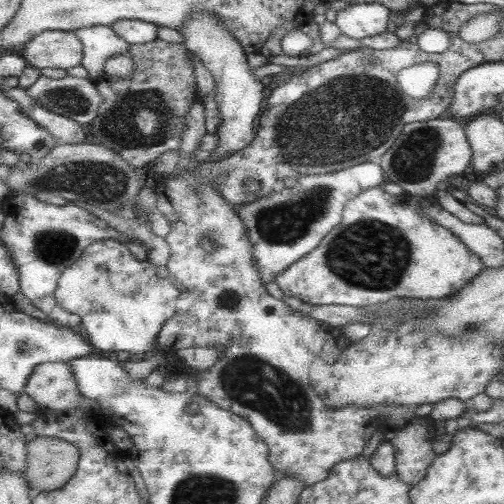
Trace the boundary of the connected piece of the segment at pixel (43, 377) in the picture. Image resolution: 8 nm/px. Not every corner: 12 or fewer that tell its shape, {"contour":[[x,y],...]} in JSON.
{"contour":[[68,362],[37,364],[22,393],[38,407],[65,411],[91,404]]}

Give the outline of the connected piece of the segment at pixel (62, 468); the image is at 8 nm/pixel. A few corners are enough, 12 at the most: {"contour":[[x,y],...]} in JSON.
{"contour":[[32,435],[25,473],[32,494],[58,489],[75,473],[78,450]]}

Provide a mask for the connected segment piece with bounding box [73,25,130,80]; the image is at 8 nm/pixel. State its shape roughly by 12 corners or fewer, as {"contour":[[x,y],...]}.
{"contour":[[110,26],[73,30],[81,41],[79,66],[89,79],[102,73],[109,56],[130,44]]}

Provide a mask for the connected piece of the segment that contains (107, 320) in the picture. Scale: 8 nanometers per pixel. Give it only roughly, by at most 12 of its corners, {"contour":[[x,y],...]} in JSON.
{"contour":[[88,244],[57,306],[93,350],[155,351],[179,290],[125,245]]}

